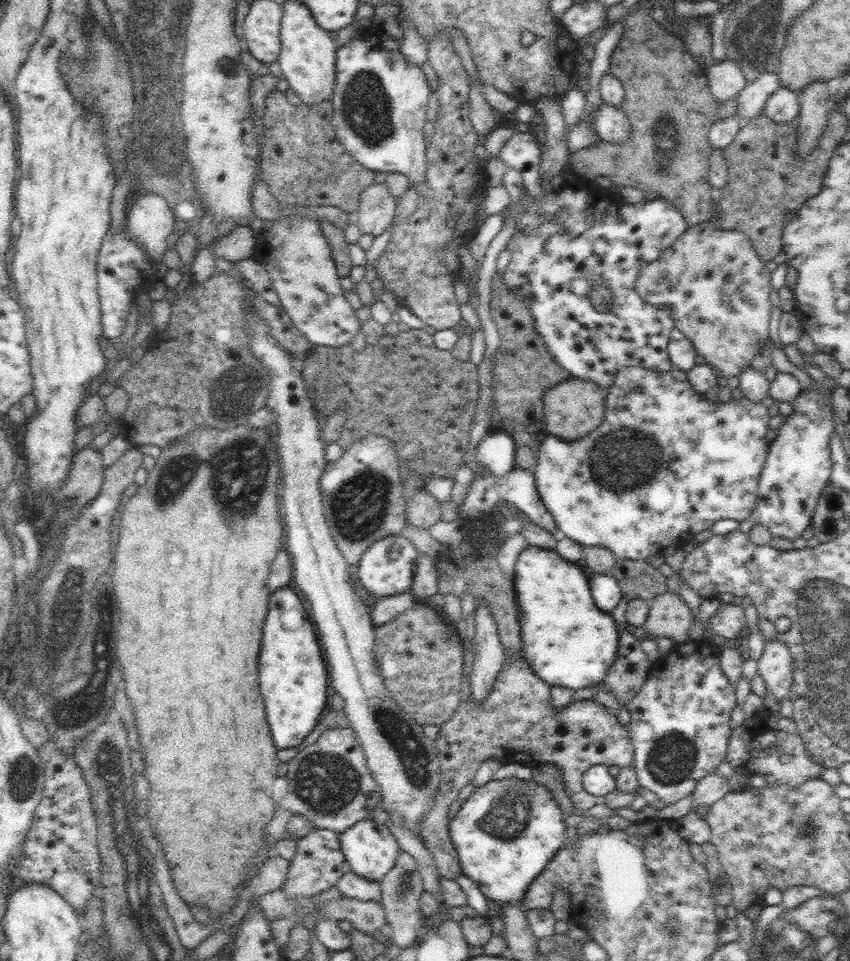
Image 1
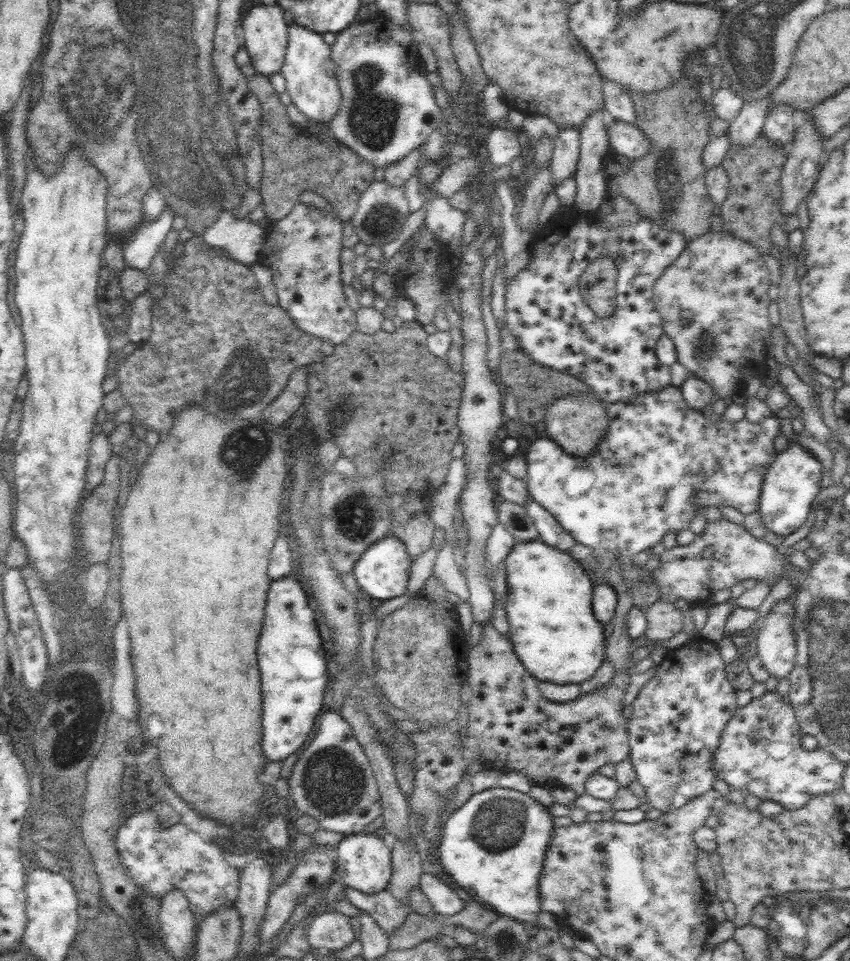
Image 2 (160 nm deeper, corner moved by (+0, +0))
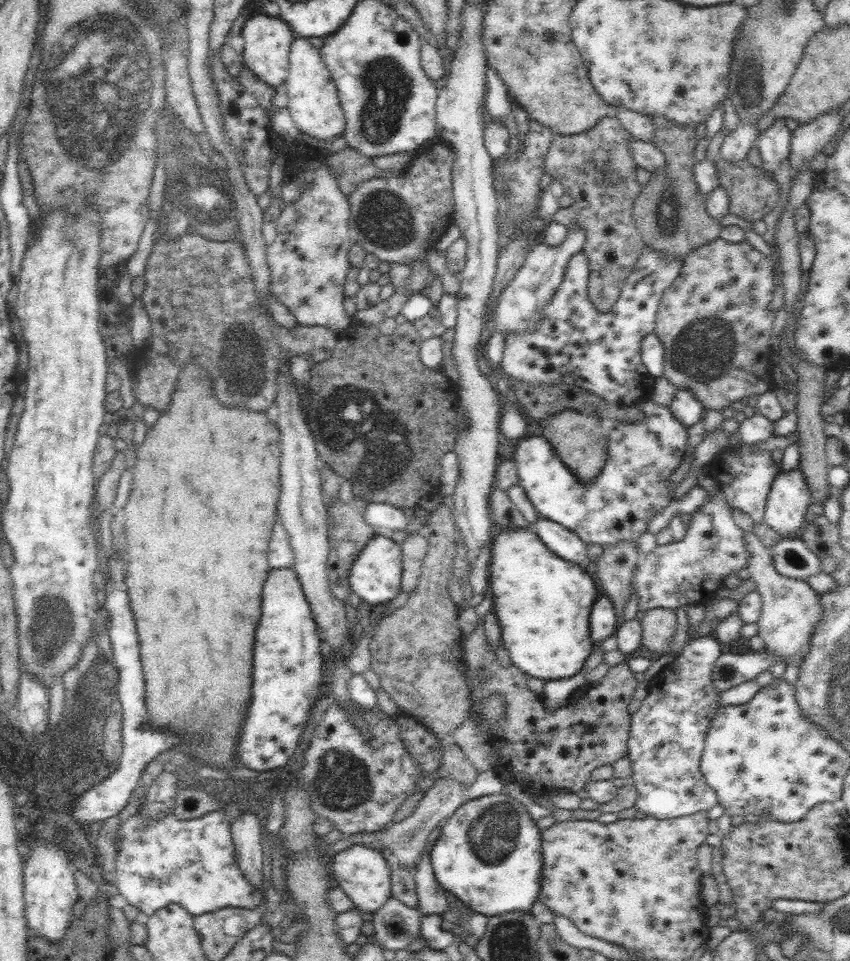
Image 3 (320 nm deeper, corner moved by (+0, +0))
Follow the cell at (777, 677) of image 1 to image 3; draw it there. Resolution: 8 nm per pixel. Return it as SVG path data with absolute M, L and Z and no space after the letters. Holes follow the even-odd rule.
M750 532L743 534L745 547L749 552L747 568L744 572L757 584L757 591L761 596L761 616L757 621L758 636L764 642L764 651L772 653L778 662L787 664L797 663L798 656L805 653L810 646L810 639L818 619L822 619L821 596L802 579L791 579L782 576L774 566L772 547L762 543L760 537Z

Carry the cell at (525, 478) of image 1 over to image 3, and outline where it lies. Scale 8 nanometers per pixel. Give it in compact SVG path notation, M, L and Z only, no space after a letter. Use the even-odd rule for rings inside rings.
M539 515L533 529L543 540L543 543L551 551L560 555L560 558L578 563L583 567L589 562L588 543L585 543L576 533L564 528L561 524Z

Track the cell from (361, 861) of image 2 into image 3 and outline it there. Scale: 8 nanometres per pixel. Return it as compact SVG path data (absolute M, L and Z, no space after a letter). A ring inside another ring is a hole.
M355 844L333 854L332 878L334 886L342 888L348 895L348 898L354 902L356 908L361 912L376 912L391 897L391 862L382 857L380 850L376 850L370 846L362 846Z

